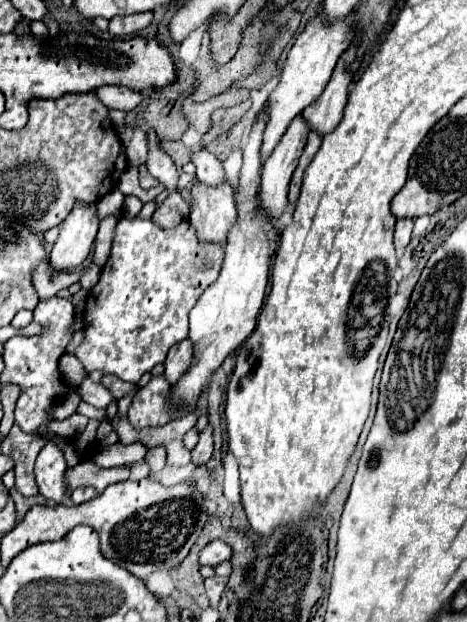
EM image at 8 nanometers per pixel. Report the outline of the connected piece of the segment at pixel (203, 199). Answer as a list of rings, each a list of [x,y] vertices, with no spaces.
[[[196,182],[192,186],[190,224],[196,228],[200,242],[224,246],[230,228],[236,224],[236,198],[228,184],[210,188]]]

